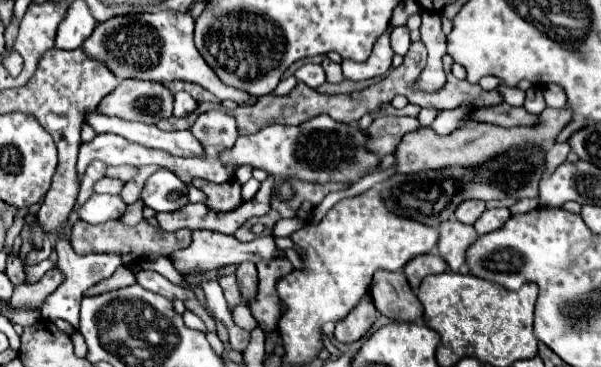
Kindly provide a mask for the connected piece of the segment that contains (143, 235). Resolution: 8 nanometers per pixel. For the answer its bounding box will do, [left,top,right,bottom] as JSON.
[69,218,191,266]

